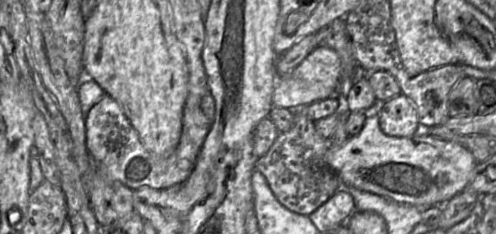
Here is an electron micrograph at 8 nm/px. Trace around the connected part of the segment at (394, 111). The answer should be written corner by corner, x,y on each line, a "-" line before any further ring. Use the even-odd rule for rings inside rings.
403,93
384,101
379,123
381,130
388,136
408,137
419,132
417,109

